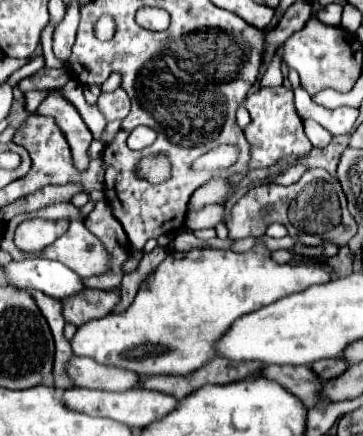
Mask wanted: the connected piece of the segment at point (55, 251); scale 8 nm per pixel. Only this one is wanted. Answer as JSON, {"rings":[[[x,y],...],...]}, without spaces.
{"rings":[[[58,203],[54,207],[44,207],[44,209],[38,211],[38,217],[44,217],[44,219],[64,219],[64,217],[68,217],[70,219],[70,229],[60,239],[56,239],[56,243],[50,245],[50,259],[64,263],[66,267],[70,267],[82,279],[102,275],[102,271],[110,269],[110,255],[106,255],[106,247],[102,247],[102,241],[98,237],[94,237],[84,227],[84,221],[80,219],[78,209],[72,203]]]}

